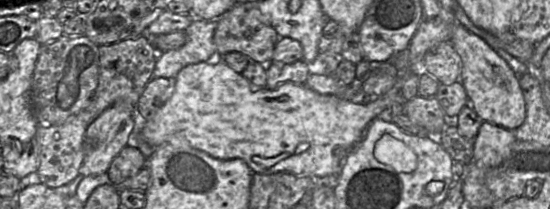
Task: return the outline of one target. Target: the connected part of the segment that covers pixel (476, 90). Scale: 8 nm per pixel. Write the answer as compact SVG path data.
M458 22L452 25L450 42L462 60L461 83L477 115L483 121L508 130L520 127L526 118L526 103L519 84L519 76L482 38Z

